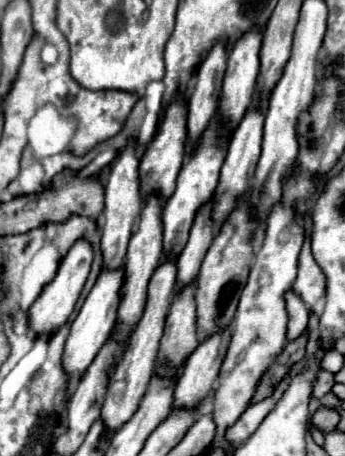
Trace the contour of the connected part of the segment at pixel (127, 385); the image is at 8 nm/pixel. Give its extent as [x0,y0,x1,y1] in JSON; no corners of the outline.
[101,258,177,430]

